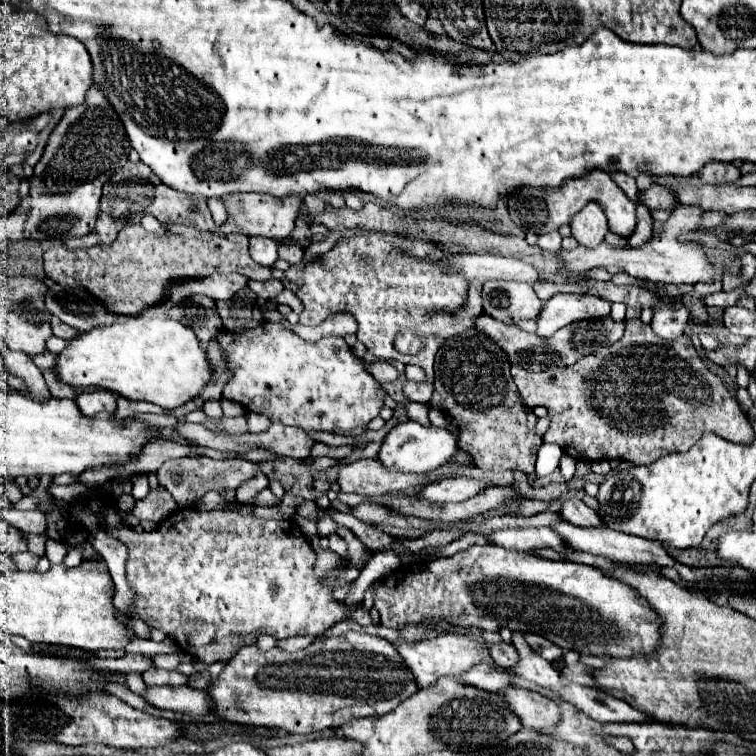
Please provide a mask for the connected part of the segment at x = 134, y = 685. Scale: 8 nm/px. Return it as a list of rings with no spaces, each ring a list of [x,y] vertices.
[[[127,673],[127,687],[133,691],[133,693],[137,693],[137,695],[145,695],[145,683],[143,683],[143,679],[141,679],[141,675],[139,673]]]

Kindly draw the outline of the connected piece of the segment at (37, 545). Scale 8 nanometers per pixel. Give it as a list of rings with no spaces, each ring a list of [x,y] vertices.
[[[25,534],[28,551],[43,557],[45,555],[45,535]]]

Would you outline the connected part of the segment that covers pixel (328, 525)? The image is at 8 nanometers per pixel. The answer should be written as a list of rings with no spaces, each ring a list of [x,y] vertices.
[[[325,514],[323,518],[317,523],[318,535],[322,537],[327,537],[331,533],[334,533],[337,529],[337,523],[334,522],[329,514]]]

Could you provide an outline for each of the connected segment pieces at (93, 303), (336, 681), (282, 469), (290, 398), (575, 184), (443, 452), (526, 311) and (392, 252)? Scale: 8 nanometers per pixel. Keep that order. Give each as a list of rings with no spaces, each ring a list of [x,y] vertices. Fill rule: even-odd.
[[[53,285],[45,295],[47,309],[59,317],[63,323],[77,327],[81,333],[93,327],[123,323],[127,317],[111,313],[99,299],[95,299],[87,289],[71,289]]]
[[[349,631],[347,637],[317,637],[309,647],[295,653],[287,653],[277,647],[269,651],[259,651],[255,645],[243,647],[237,655],[233,655],[233,659],[227,661],[223,673],[209,685],[207,691],[215,701],[213,711],[227,721],[255,727],[273,727],[289,733],[313,733],[341,727],[353,717],[385,715],[401,701],[415,695],[419,687],[393,643],[375,635]]]
[[[275,457],[271,461],[261,461],[259,467],[267,475],[269,481],[279,481],[287,493],[317,501],[321,495],[327,495],[329,487],[337,481],[337,475],[343,463],[317,471],[309,467],[311,461],[313,457],[307,457],[305,461],[289,459],[289,457]]]
[[[263,323],[255,329],[243,333],[221,331],[217,341],[223,345],[227,353],[227,361],[233,367],[231,379],[223,389],[223,397],[243,405],[247,411],[265,415],[271,421],[279,421],[283,425],[295,425],[305,431],[353,431],[359,425],[367,427],[367,423],[379,415],[385,405],[387,393],[383,387],[365,371],[363,363],[353,355],[351,347],[343,337],[325,337],[315,343],[309,343],[287,329],[283,323]]]
[[[593,169],[591,173],[577,177],[577,179],[569,179],[565,183],[561,183],[555,189],[535,189],[535,187],[521,187],[517,191],[513,191],[507,199],[507,209],[511,219],[523,229],[523,231],[531,231],[535,235],[541,233],[549,233],[549,231],[557,231],[561,225],[571,223],[571,219],[576,213],[579,213],[587,203],[595,201],[597,205],[601,205],[601,209],[605,211],[607,219],[609,219],[609,229],[617,235],[629,237],[635,231],[637,225],[637,217],[635,217],[635,201],[631,201],[609,177],[609,173],[601,171],[601,169]]]
[[[409,419],[407,423],[399,423],[395,425],[385,441],[381,443],[381,451],[377,455],[379,463],[389,469],[389,471],[397,471],[397,473],[429,473],[437,467],[441,467],[443,463],[447,463],[457,451],[457,439],[451,431],[447,429],[437,429],[431,427],[427,429],[423,425],[419,425],[417,421]]]
[[[489,281],[483,285],[483,309],[487,315],[511,325],[521,319],[537,319],[541,301],[529,283]]]
[[[365,233],[339,241],[319,261],[305,267],[303,287],[297,291],[297,297],[305,305],[299,323],[313,327],[323,323],[329,315],[347,311],[359,323],[357,339],[377,359],[411,363],[431,371],[437,347],[445,339],[475,326],[475,319],[460,320],[451,315],[451,311],[459,309],[467,299],[467,285],[461,275],[445,273],[435,267],[435,261],[443,255],[445,251],[435,243],[391,233]],[[363,253],[369,255],[373,263],[365,263],[359,257]],[[407,327],[417,331],[423,339],[423,349],[417,355],[403,355],[395,349],[395,335]]]

